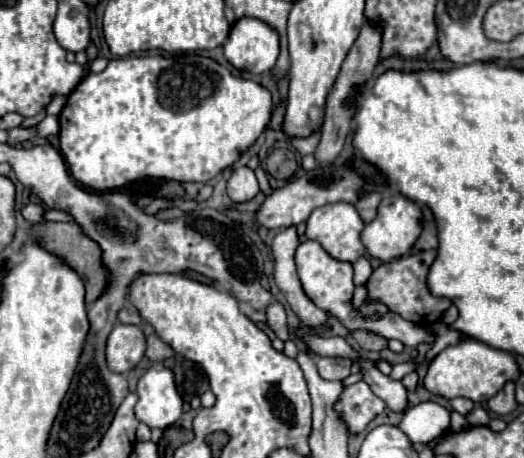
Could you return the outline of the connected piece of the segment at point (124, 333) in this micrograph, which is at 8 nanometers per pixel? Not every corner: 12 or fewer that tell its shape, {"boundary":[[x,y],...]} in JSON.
{"boundary":[[116,324],[106,340],[112,372],[132,370],[144,356],[138,326]]}

